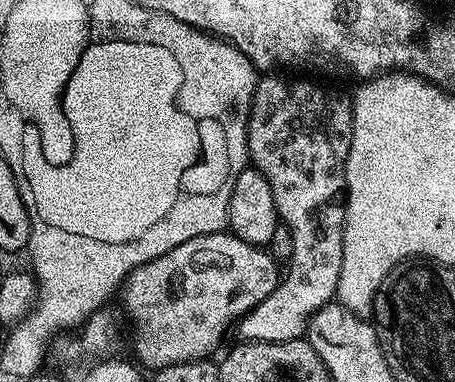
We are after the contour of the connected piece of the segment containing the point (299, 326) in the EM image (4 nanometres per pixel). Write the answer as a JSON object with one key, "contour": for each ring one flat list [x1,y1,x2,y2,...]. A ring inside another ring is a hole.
{"contour":[[265,75,258,80,253,101,249,104,247,143,249,161,271,185,280,224,291,235,293,255,277,282,275,291,267,295,251,311,236,322,235,333,241,341,295,341,306,336,313,313,336,298,339,271,343,267,343,231,345,230,345,160,351,151,353,106,337,93,312,85,309,81,288,81,285,75]]}

